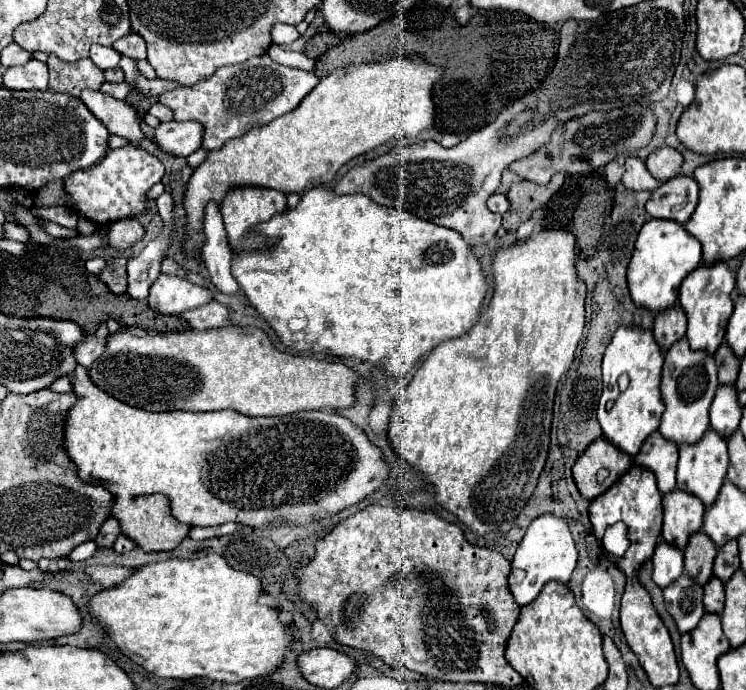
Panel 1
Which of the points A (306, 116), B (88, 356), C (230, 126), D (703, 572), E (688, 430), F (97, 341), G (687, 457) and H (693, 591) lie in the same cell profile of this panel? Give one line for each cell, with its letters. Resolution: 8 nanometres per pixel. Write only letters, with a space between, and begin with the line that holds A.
A
B F
C
D
E
G
H

